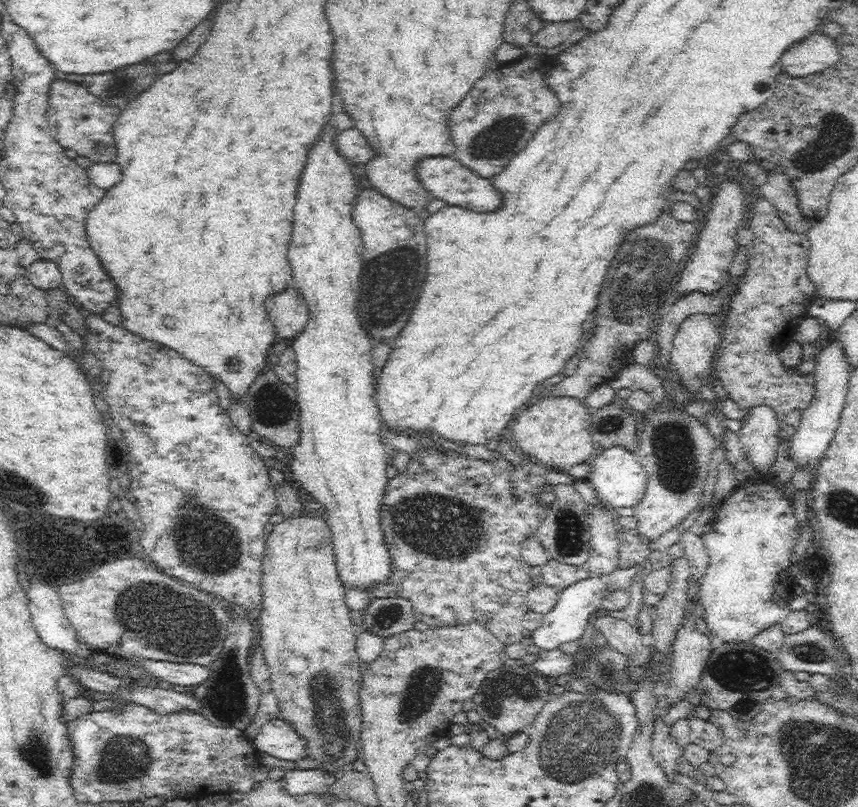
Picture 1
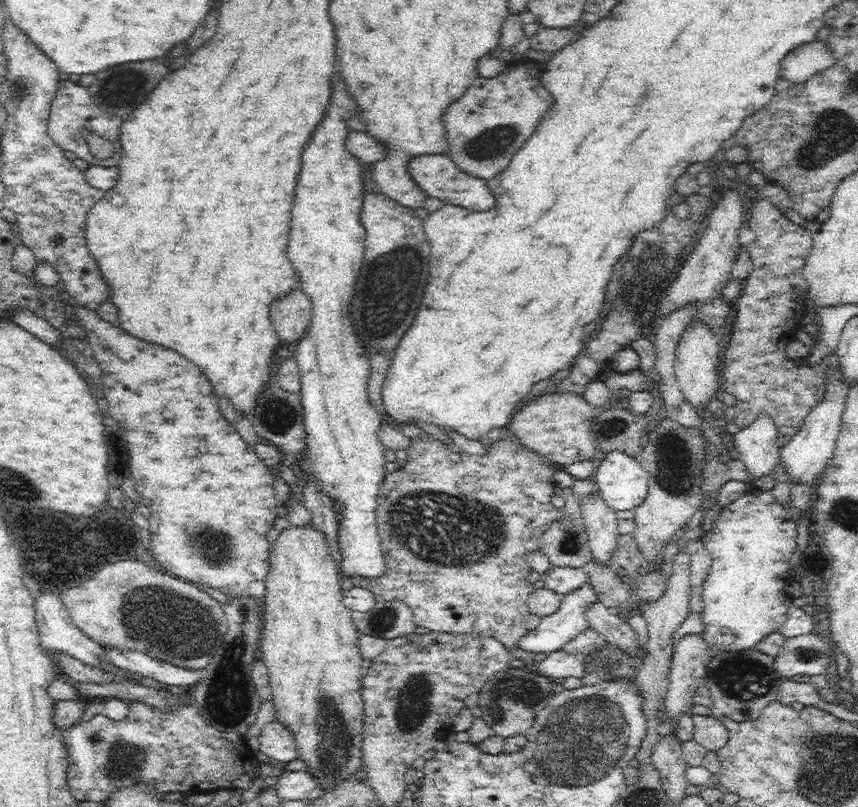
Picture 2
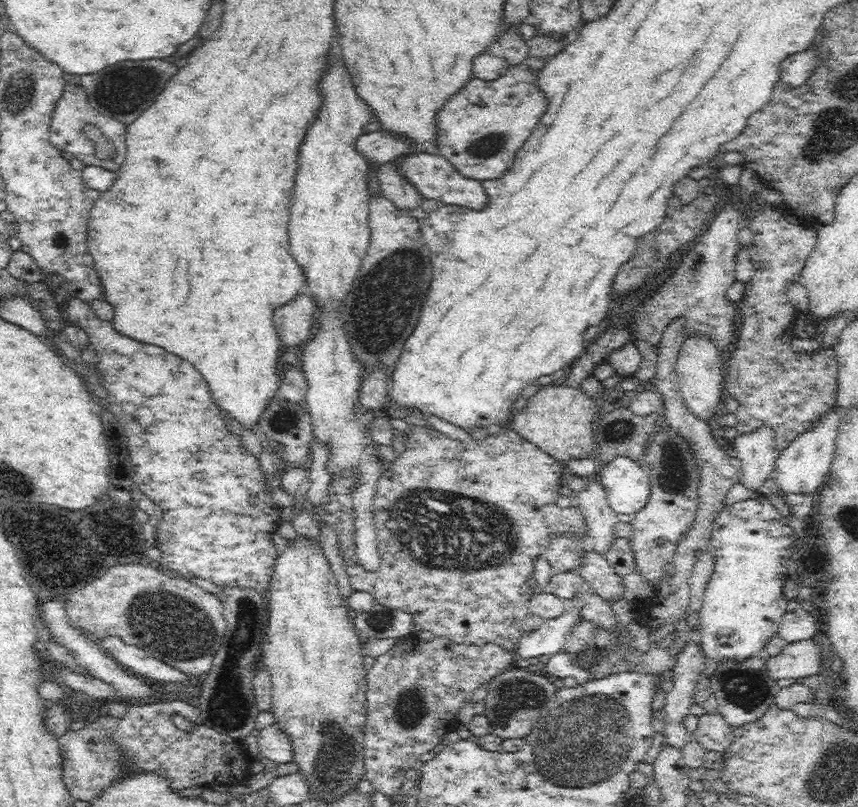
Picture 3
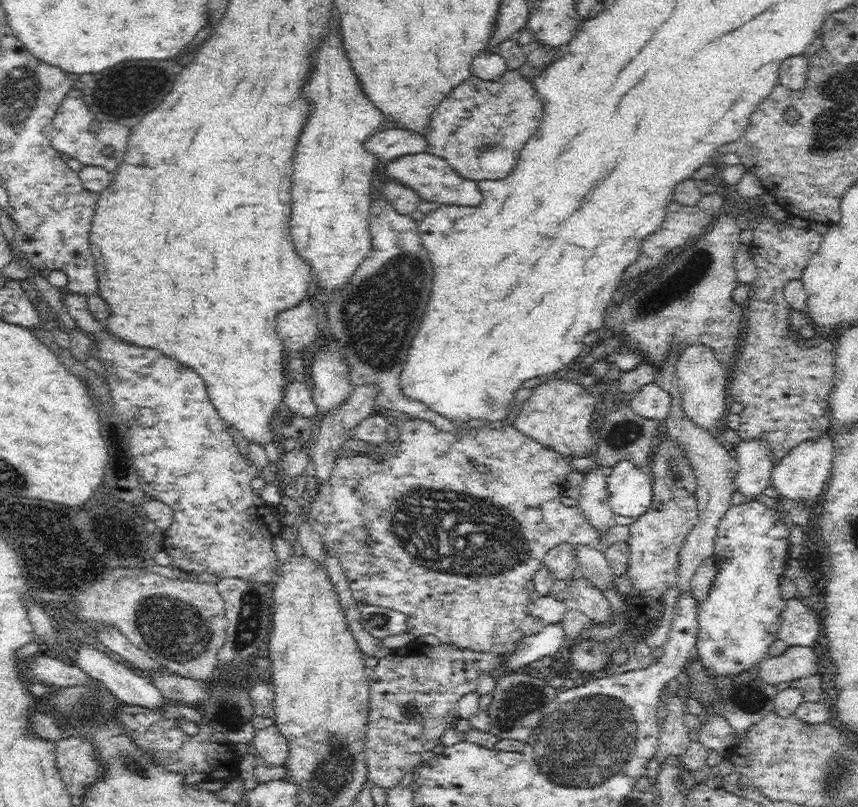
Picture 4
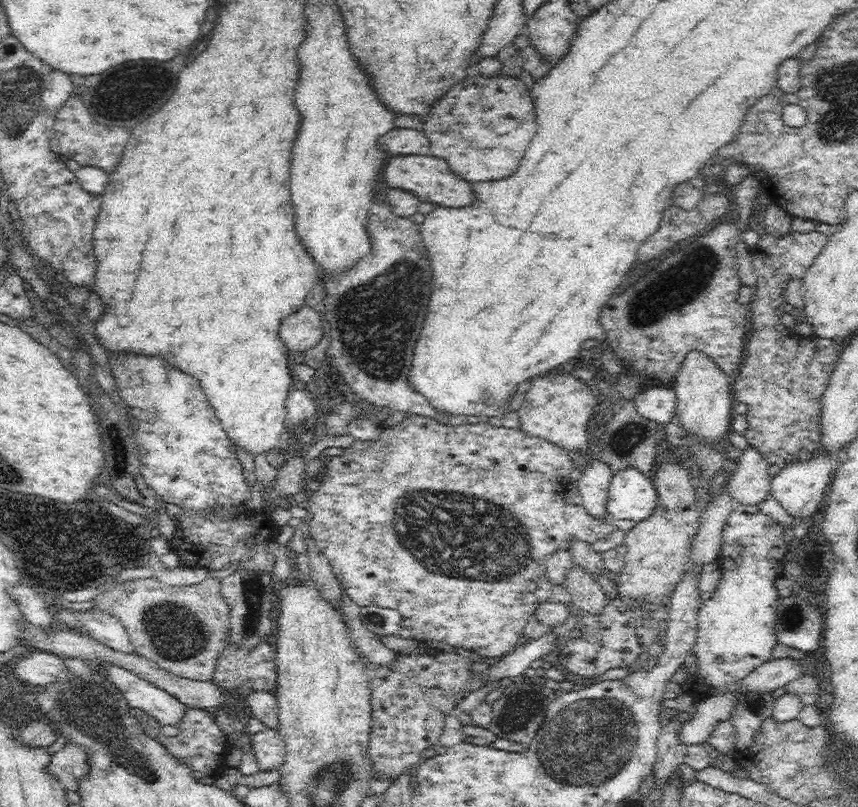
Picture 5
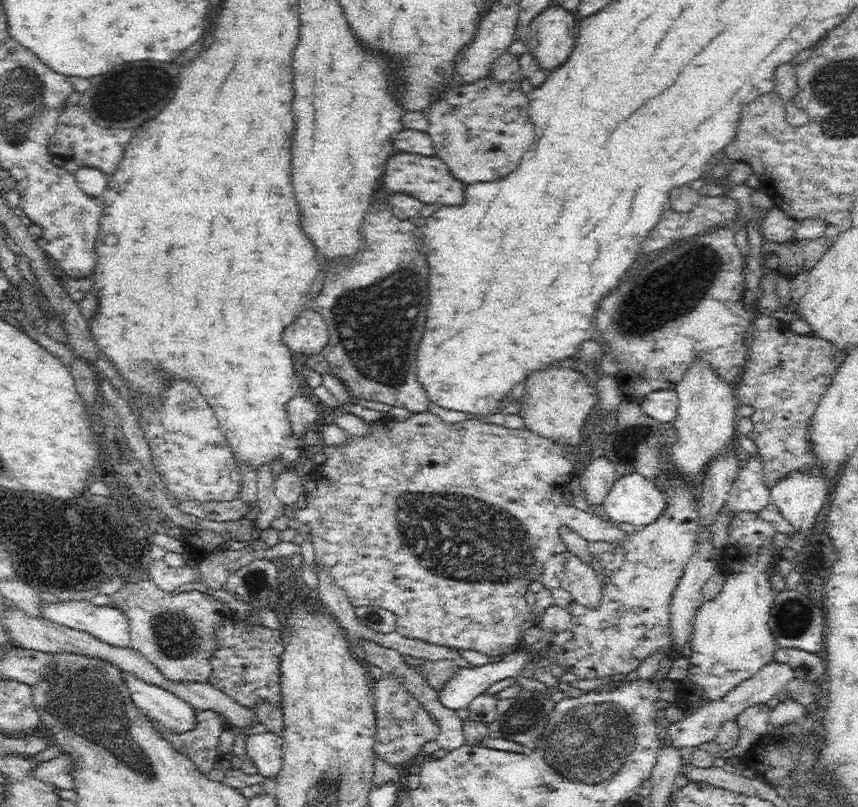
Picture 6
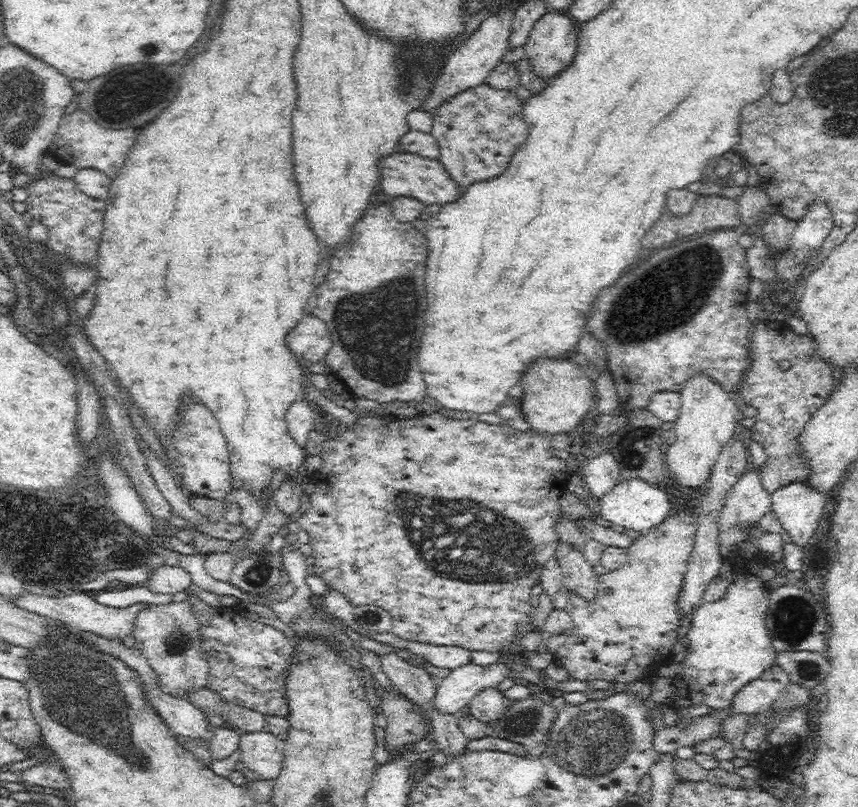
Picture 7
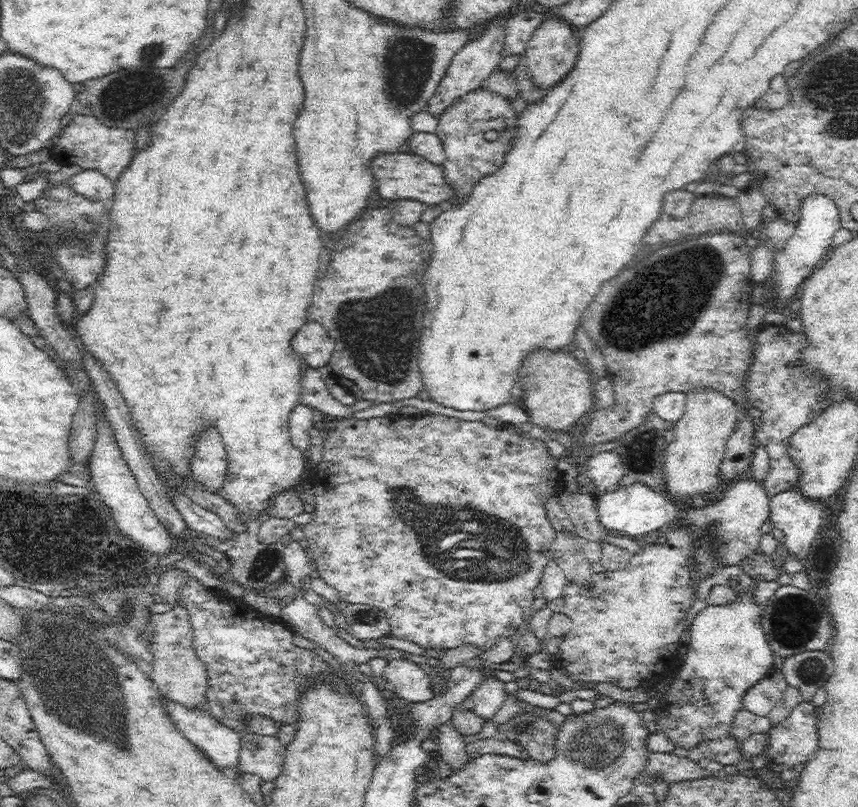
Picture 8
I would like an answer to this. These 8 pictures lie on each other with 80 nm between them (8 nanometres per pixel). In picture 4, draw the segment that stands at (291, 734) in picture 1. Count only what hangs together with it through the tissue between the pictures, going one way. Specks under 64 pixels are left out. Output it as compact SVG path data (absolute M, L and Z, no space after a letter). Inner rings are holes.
M274 724L255 733L250 749L259 753L263 763L271 767L287 764L290 747L286 737Z

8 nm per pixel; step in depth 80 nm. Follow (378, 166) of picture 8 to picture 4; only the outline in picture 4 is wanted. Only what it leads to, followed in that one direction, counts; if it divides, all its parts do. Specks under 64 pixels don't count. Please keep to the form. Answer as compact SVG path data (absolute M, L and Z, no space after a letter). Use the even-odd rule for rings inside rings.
M426 152L410 154L410 156L402 156L402 158L394 160L392 164L388 164L388 174L398 178L400 182L412 186L424 200L471 207L482 204L482 192L474 180L462 178L446 160L432 156L432 154L426 154Z

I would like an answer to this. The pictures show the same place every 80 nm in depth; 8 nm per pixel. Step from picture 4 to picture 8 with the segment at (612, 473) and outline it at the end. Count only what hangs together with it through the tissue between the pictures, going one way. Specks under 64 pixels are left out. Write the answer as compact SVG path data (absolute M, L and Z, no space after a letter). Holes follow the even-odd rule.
M632 482L632 484L619 485L598 497L596 506L599 521L608 530L624 533L634 537L653 530L663 529L677 519L683 519L678 514L676 506L668 499L667 492L660 492L648 484Z

